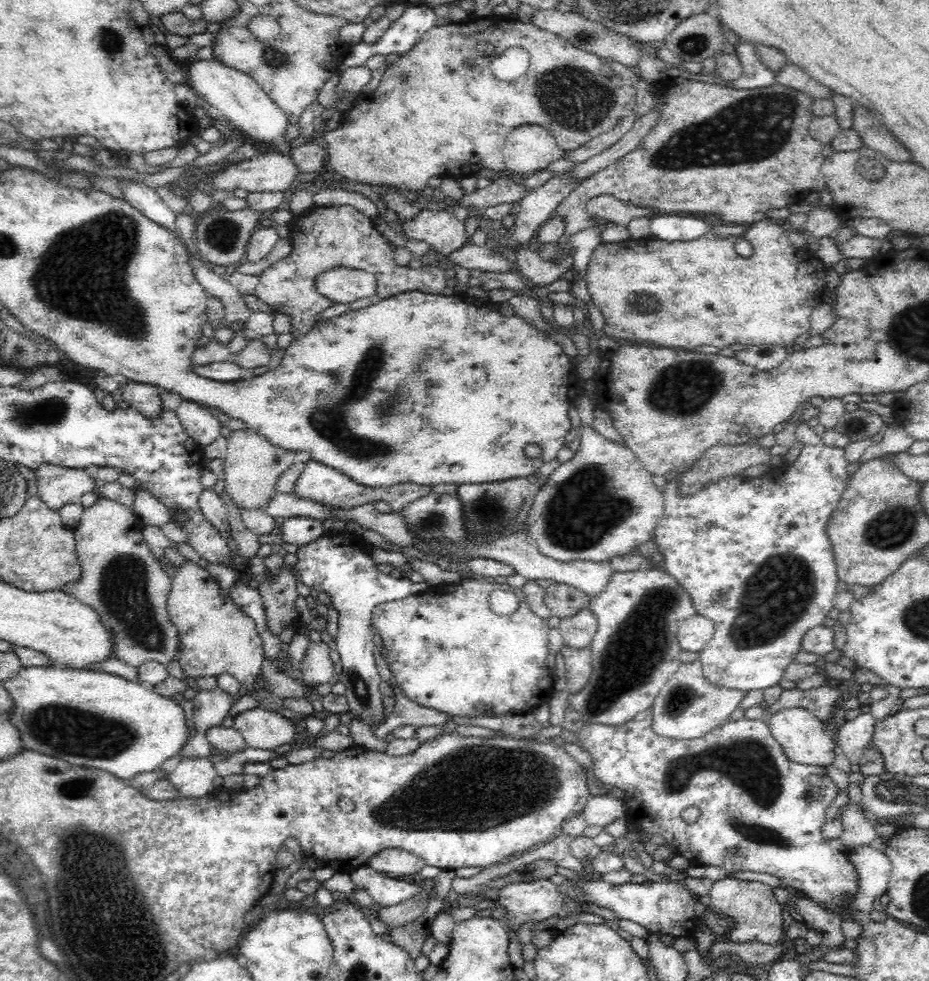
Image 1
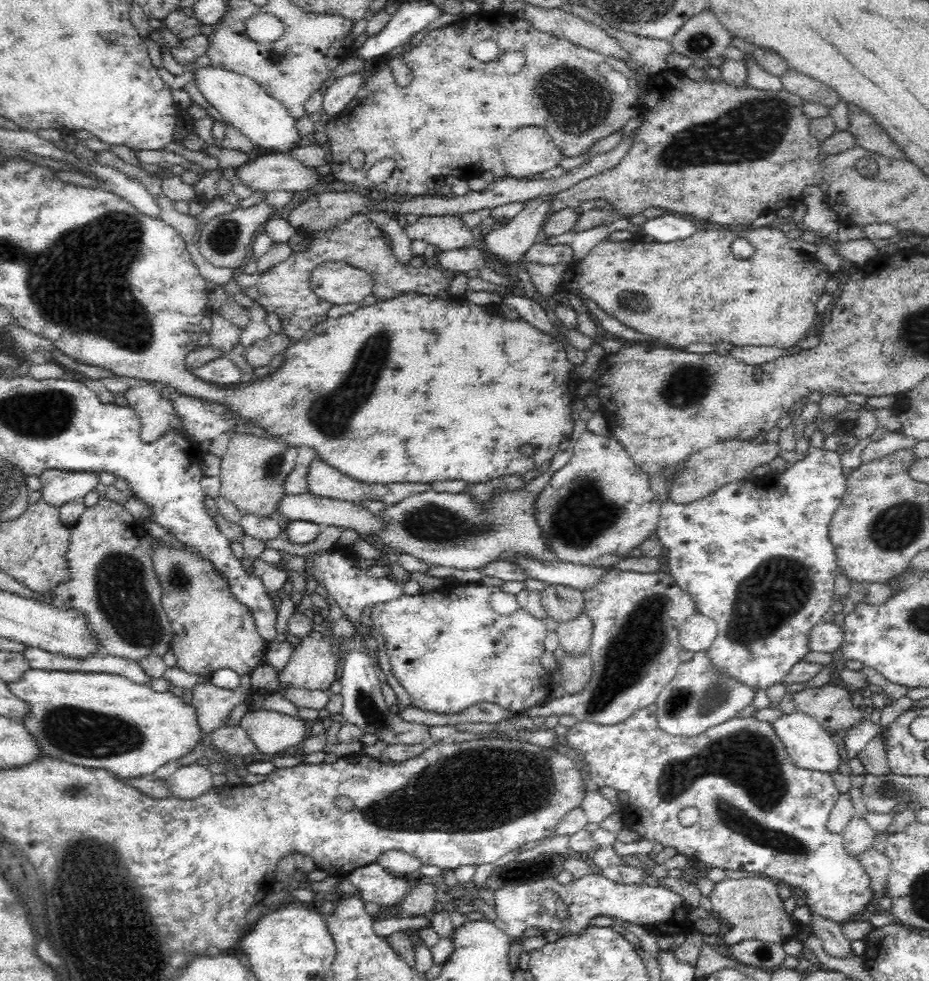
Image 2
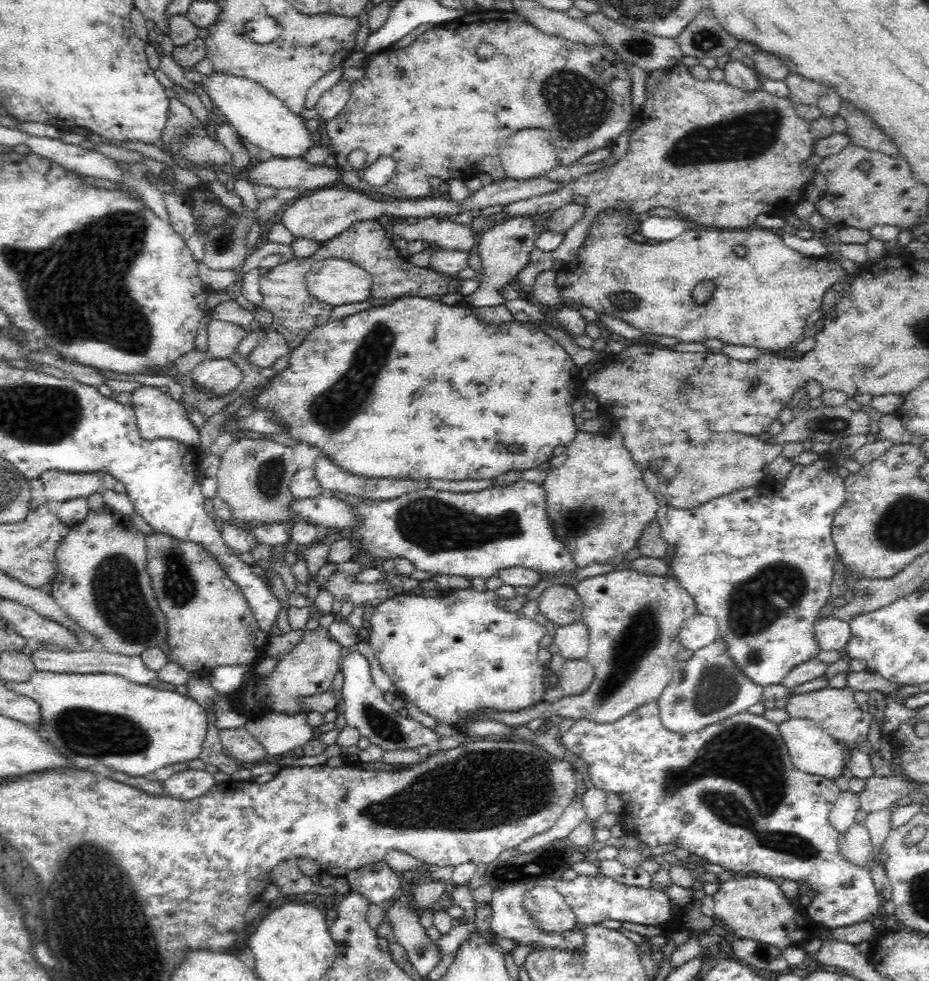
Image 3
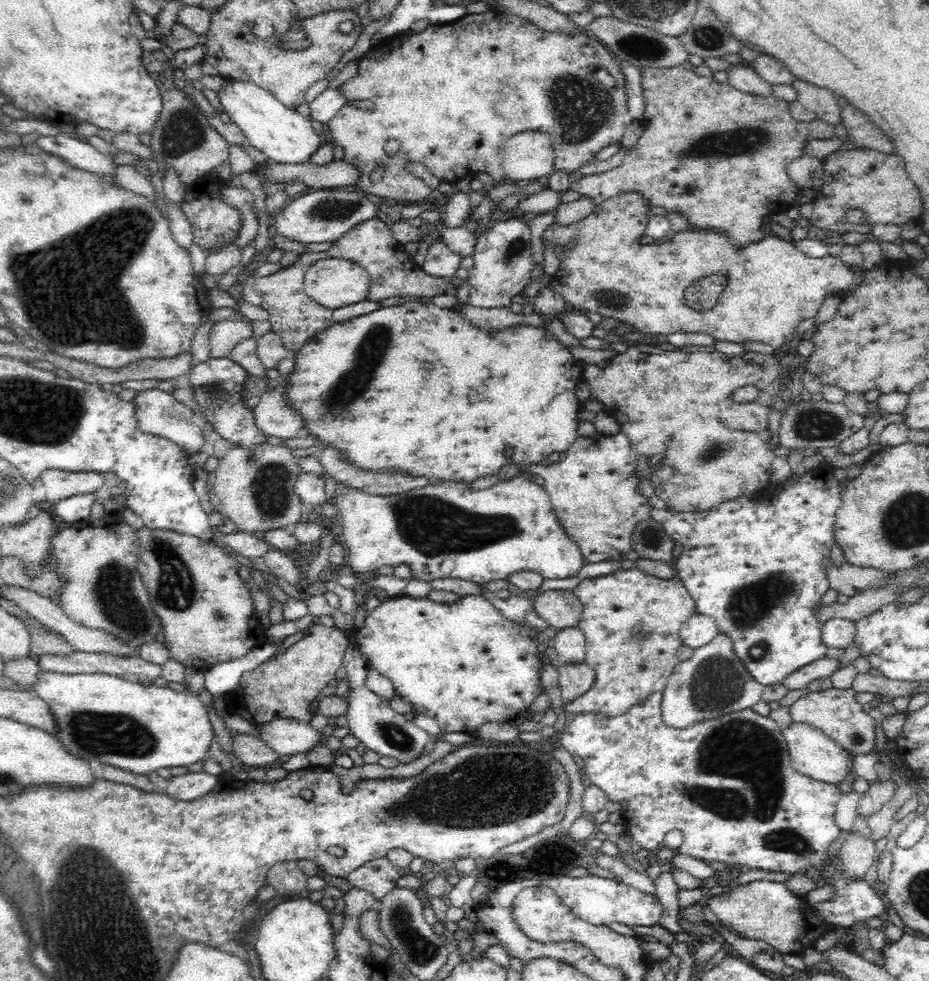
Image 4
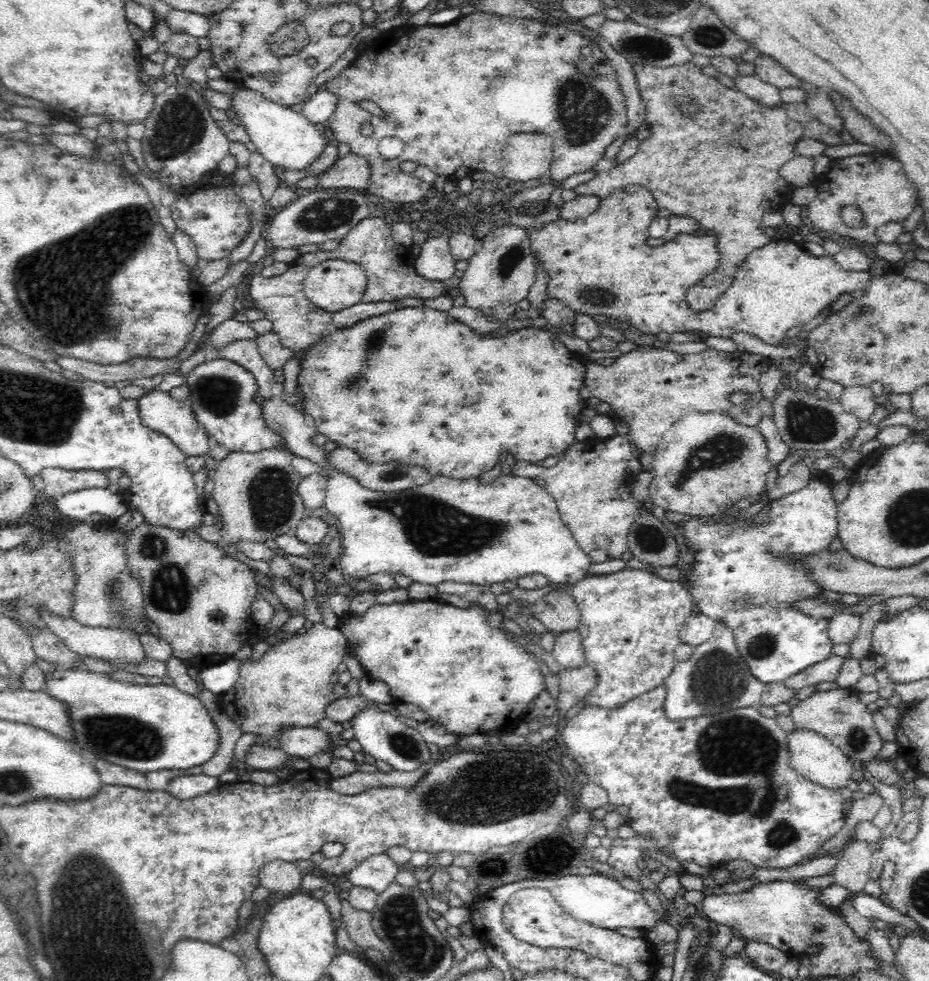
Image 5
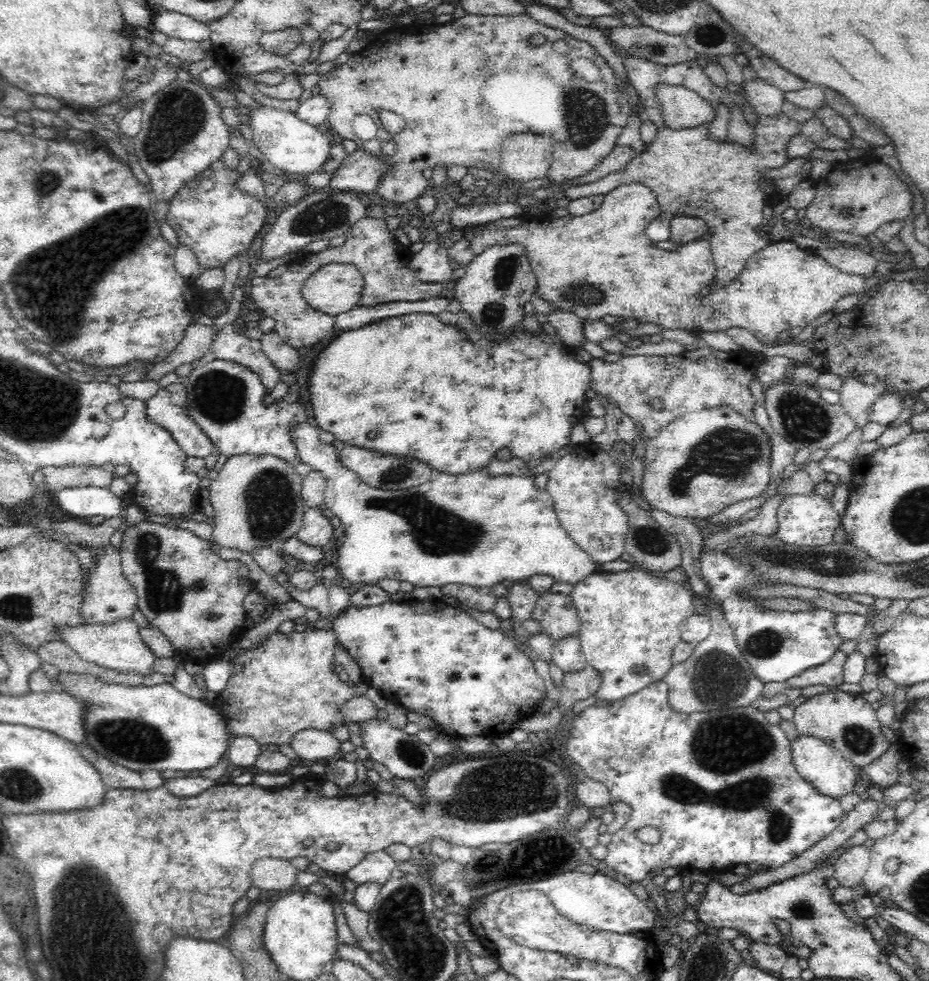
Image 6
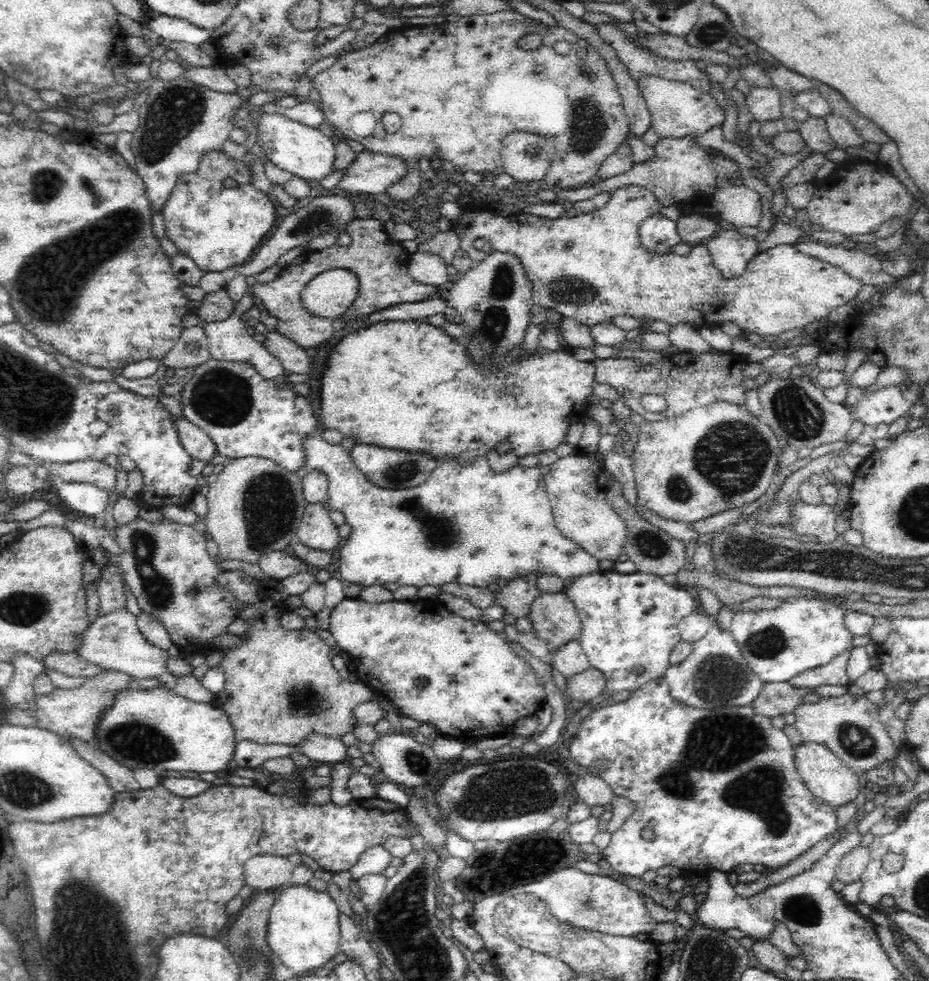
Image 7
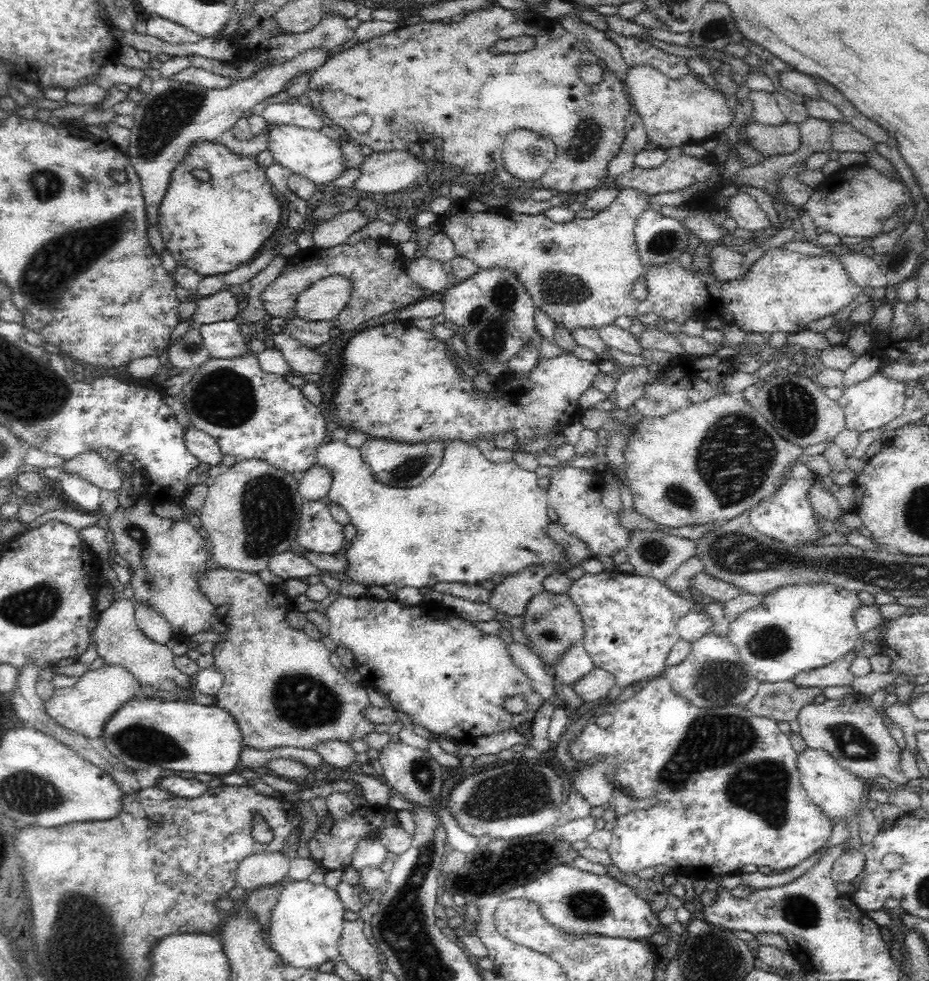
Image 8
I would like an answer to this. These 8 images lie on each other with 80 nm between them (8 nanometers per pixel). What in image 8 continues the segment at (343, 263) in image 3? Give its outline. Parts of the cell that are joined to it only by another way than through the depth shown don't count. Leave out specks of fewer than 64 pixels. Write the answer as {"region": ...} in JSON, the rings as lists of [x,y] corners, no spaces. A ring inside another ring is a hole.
{"region":[[[331,275],[314,281],[298,296],[294,313],[296,317],[308,321],[332,322],[348,306],[352,292],[352,281],[342,275]]]}

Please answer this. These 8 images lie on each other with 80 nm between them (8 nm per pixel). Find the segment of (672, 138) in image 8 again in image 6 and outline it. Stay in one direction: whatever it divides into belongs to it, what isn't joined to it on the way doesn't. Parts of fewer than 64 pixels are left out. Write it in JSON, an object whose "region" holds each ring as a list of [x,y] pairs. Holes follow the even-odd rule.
{"region":[[[657,86],[663,120],[670,128],[705,124],[715,118],[714,107],[694,91],[682,86]]]}

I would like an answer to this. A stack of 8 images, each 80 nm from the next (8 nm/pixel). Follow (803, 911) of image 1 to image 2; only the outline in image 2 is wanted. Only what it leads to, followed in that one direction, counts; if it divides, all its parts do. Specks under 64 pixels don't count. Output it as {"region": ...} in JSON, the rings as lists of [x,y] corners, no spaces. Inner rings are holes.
{"region":[[[810,911],[808,926],[811,932],[820,938],[826,954],[838,956],[838,958],[853,954],[850,949],[850,941],[844,936],[842,924],[839,922]]]}

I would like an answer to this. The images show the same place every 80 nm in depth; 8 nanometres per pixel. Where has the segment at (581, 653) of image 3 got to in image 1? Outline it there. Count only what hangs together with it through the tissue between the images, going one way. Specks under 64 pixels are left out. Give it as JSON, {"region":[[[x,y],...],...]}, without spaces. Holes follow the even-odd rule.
{"region":[[[582,606],[574,616],[556,622],[561,630],[563,644],[570,648],[586,648],[591,645],[598,628],[596,615],[589,606]]]}

